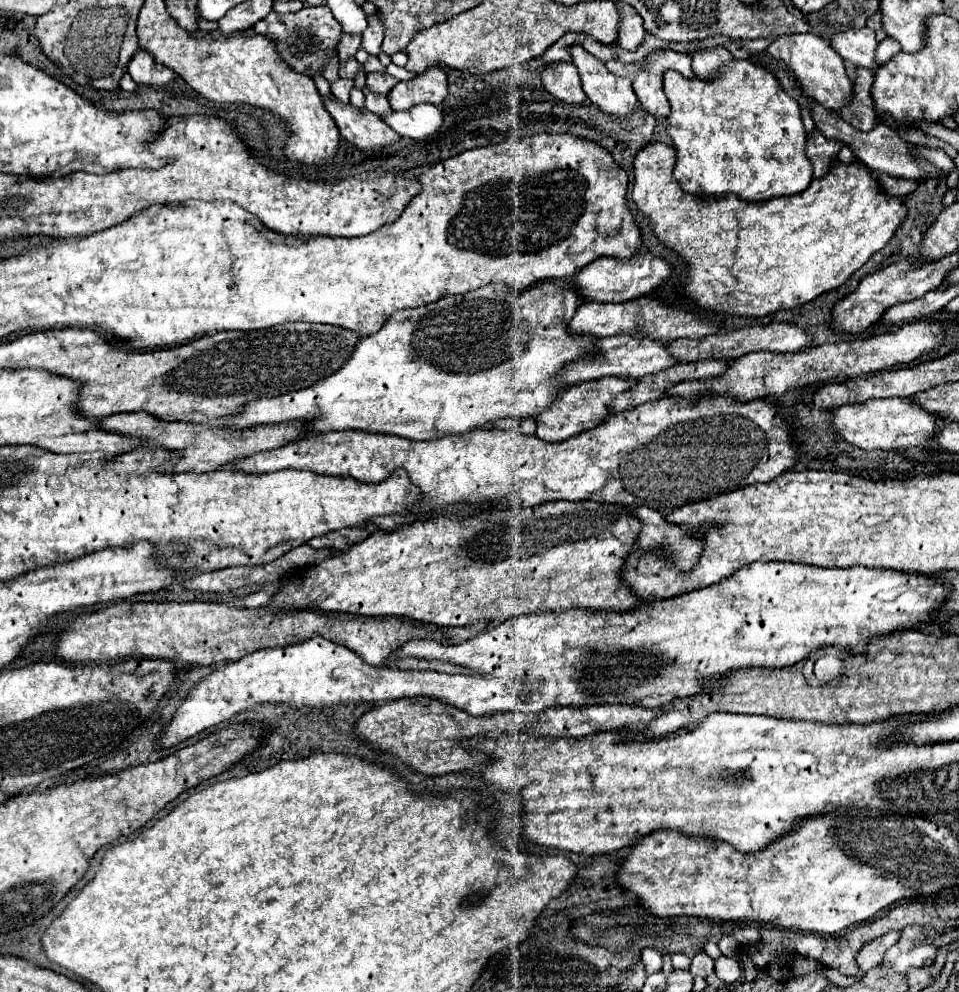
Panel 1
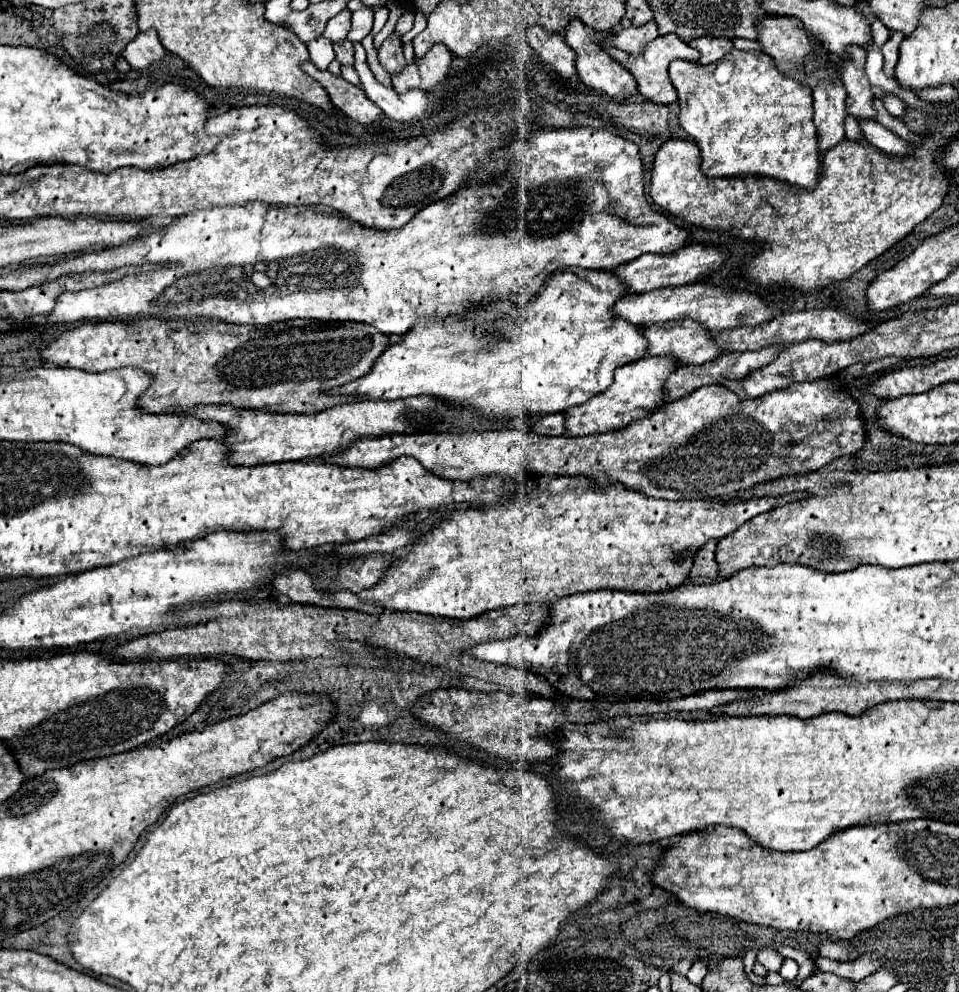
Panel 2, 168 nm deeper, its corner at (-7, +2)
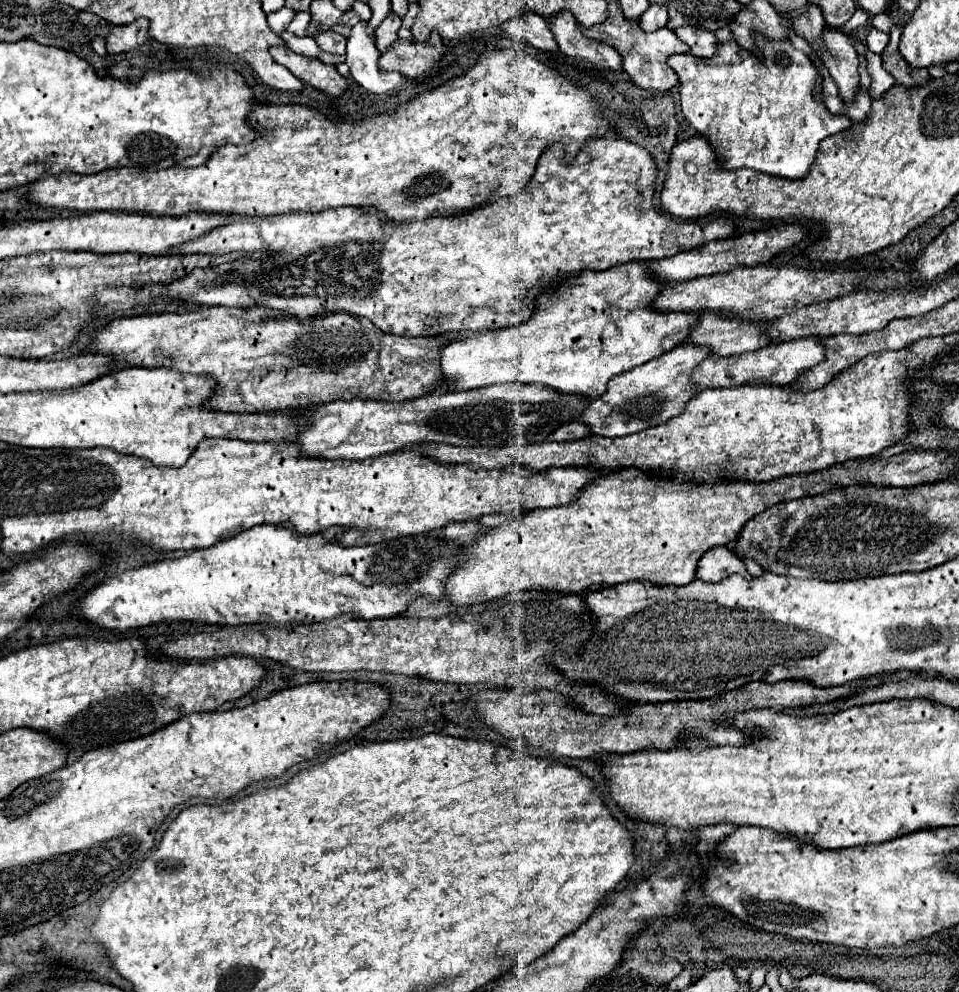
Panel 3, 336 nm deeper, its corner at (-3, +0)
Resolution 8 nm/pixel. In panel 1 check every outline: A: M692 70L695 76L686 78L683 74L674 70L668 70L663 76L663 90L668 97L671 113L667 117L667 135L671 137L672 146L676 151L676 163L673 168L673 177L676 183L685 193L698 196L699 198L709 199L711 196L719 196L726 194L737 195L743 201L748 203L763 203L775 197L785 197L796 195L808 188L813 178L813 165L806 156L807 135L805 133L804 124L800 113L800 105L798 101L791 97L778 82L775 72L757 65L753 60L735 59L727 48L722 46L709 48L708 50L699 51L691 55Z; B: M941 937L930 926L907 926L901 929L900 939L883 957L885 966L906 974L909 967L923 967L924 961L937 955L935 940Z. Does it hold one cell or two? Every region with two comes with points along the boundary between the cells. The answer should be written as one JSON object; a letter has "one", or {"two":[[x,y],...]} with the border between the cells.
{"A":{"two":[[735,59],[727,62],[720,69],[719,75],[714,79],[695,76]]},"B":"one"}

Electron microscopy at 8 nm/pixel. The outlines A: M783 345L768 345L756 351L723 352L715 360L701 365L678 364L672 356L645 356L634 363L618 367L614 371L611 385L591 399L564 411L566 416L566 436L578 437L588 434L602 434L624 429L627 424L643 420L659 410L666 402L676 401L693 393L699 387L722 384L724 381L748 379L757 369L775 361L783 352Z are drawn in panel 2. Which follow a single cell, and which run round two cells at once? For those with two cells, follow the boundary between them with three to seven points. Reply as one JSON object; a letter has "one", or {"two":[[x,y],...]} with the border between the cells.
{"A":{"two":[[679,365],[664,382],[663,399],[665,402]]}}

